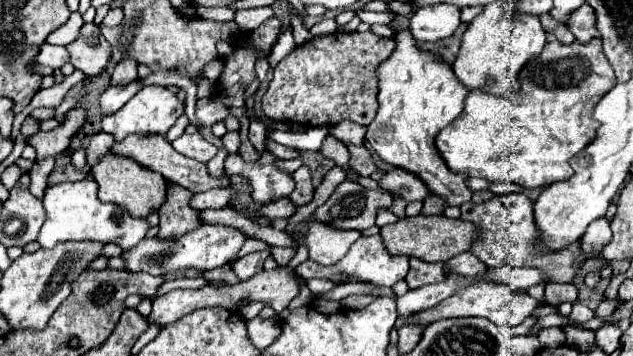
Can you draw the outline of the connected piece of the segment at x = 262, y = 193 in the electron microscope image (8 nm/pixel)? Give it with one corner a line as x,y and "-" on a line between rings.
229,154
225,158
225,172
227,176
231,174
245,176
253,186
251,198
263,204
277,200
277,198
285,198
295,188
295,182
289,174
283,174
273,166
259,166
257,162
247,164
241,160
239,154

